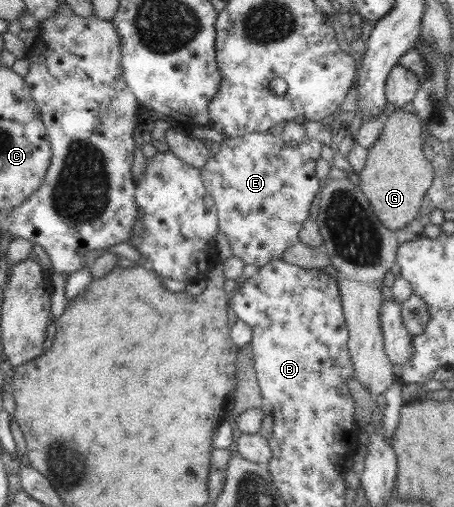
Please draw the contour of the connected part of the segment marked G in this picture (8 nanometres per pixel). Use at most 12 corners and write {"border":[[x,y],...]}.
{"border":[[387,117],[358,173],[383,226],[419,217],[434,173],[423,124]]}

